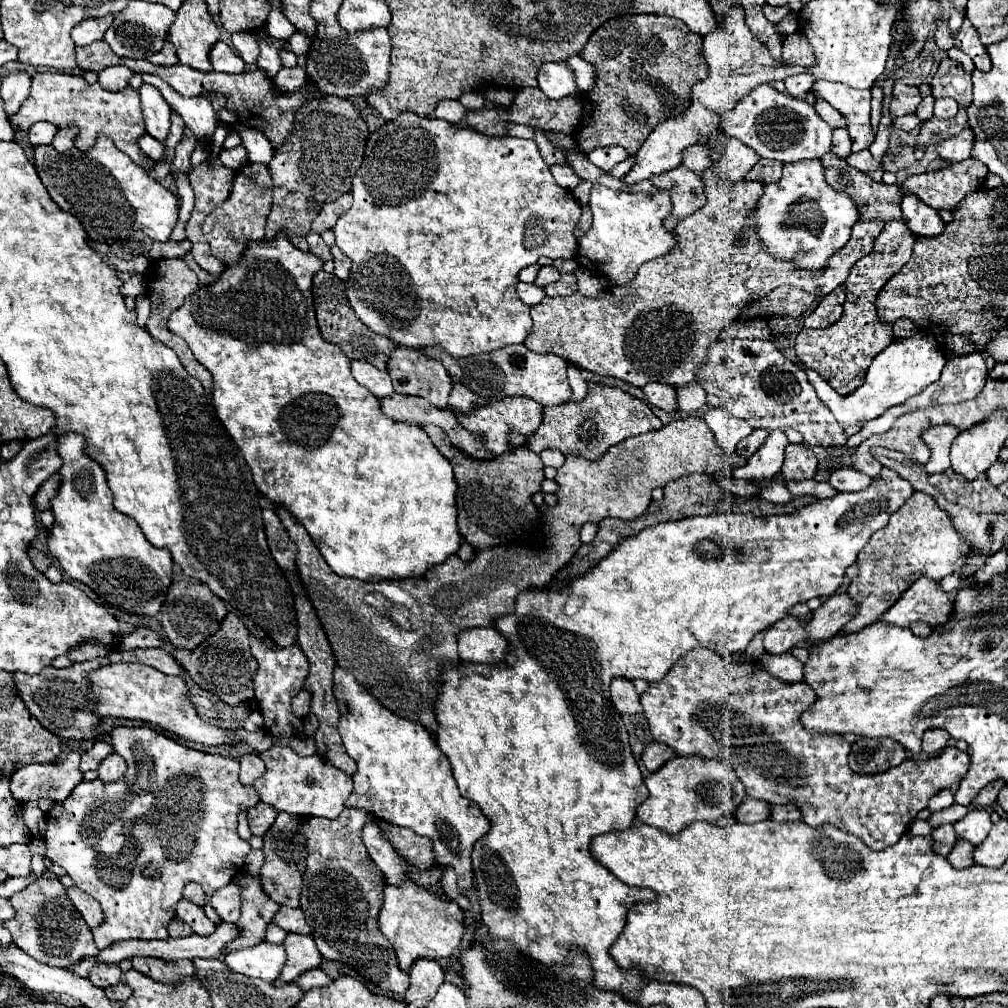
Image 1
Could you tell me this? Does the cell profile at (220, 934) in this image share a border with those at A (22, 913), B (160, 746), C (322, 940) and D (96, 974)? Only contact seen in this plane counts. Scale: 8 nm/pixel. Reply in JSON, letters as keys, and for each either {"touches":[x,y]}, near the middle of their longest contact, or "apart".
{"A":{"touches":[84,958]},"B":{"touches":[134,939]},"C":"apart","D":{"touches":[100,962]}}

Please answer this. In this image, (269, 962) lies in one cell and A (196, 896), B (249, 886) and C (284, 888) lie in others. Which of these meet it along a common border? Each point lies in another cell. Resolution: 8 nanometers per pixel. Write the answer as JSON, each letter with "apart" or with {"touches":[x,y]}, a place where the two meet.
{"A":"apart","B":{"touches":[242,949]},"C":"apart"}

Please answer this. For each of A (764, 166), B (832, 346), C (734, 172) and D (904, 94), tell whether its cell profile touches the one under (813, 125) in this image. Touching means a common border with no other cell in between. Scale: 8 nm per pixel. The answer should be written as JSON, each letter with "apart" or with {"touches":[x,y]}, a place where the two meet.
{"A":{"touches":[772,159]},"B":"apart","C":{"touches":[745,144]},"D":"apart"}

